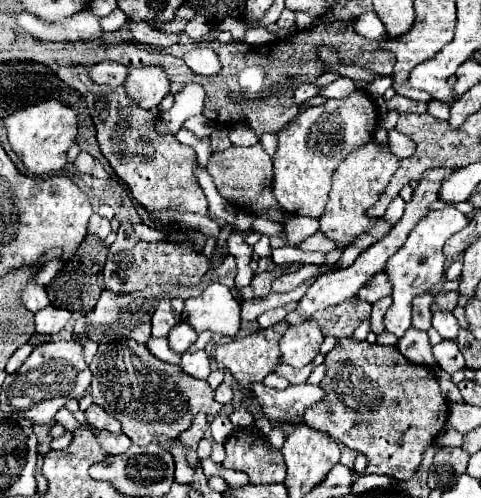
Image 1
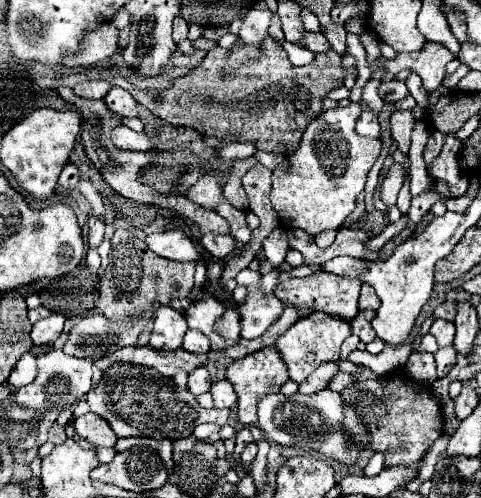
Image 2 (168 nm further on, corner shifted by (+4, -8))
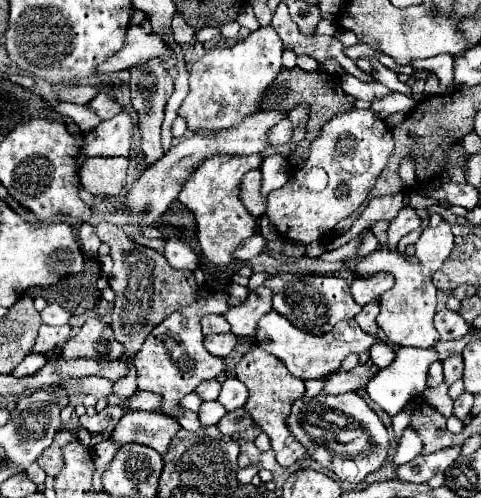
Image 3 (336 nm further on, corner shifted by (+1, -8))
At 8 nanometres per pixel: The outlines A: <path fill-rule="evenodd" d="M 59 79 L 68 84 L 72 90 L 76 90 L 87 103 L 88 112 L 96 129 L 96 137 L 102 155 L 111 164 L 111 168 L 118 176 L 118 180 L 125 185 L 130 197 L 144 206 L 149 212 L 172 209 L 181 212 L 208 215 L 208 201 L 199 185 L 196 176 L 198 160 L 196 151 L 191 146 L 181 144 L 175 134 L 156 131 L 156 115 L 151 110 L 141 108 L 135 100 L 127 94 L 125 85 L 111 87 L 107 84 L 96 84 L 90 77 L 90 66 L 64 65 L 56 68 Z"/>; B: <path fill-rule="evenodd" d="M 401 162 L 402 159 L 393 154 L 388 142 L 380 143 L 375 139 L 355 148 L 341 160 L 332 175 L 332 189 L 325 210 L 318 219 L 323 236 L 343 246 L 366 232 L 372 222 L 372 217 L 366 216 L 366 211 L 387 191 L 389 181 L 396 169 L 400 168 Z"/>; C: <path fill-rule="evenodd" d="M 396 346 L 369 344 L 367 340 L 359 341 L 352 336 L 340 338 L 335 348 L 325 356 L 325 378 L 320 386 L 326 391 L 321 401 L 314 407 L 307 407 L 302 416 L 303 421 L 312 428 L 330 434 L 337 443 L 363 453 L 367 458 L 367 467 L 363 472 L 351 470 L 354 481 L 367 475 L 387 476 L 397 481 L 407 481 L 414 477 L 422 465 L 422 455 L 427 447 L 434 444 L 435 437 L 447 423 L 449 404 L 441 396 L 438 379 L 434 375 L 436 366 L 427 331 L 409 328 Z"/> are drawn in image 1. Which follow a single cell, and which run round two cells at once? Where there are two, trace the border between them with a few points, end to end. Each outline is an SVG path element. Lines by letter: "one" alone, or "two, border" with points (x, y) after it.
A: one
B: one
C: two, border (396, 346), (411, 362), (433, 368)

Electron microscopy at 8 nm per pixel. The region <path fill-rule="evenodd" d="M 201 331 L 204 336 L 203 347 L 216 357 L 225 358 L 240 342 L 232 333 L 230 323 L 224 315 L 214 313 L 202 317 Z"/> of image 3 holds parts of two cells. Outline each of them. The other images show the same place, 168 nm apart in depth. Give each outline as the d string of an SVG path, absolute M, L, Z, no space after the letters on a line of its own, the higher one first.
M214 313L202 317L201 331L204 337L216 334L229 334L231 326L224 315L220 316Z
M232 331L229 334L216 334L204 337L203 347L210 355L225 358L238 344L239 338Z

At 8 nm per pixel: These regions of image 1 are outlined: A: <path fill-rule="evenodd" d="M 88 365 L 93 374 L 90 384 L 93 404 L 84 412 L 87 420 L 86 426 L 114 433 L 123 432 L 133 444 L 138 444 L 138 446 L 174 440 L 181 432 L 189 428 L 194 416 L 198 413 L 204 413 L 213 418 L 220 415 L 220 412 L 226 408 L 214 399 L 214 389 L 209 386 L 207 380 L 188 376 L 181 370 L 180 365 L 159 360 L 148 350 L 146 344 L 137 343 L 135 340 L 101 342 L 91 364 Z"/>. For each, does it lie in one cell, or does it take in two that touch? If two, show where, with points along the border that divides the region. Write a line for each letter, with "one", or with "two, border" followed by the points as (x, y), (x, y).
A: two, border (93, 404), (100, 405), (110, 413), (119, 422), (122, 431)

